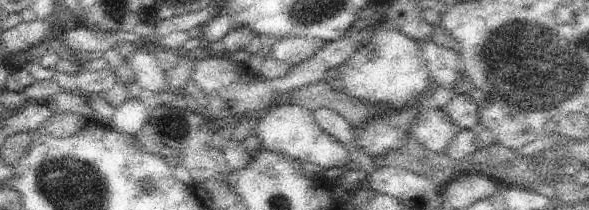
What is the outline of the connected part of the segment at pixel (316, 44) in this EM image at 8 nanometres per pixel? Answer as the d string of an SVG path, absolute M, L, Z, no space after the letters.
M280 38L278 42L274 42L274 46L270 48L270 58L276 58L284 64L288 64L290 68L306 62L308 58L312 58L314 54L318 54L322 48L326 46L326 42L322 38Z

